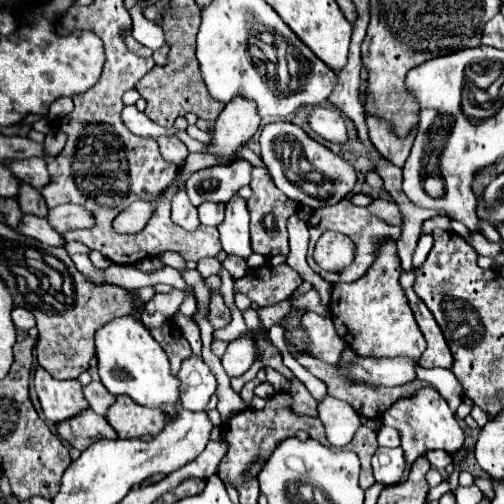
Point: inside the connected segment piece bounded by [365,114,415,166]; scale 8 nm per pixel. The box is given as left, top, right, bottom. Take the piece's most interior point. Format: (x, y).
(393, 148)

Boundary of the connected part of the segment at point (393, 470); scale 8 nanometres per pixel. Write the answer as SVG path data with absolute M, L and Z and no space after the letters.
M377 448L371 464L377 482L397 484L405 472L405 454L401 448Z

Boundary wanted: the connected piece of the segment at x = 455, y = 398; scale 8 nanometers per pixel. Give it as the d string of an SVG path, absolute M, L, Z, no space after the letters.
M417 364L415 374L417 374L419 380L423 380L427 384L433 384L433 388L437 388L437 392L447 400L447 404L453 408L453 412L457 410L457 406L463 400L463 386L451 370L445 370L445 368L425 370Z

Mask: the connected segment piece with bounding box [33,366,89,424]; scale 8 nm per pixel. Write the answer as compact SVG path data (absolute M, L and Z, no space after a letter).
M45 368L35 370L33 378L43 414L47 420L61 422L69 416L75 416L77 412L85 410L89 404L83 396L83 386L79 380L57 380L53 378Z

